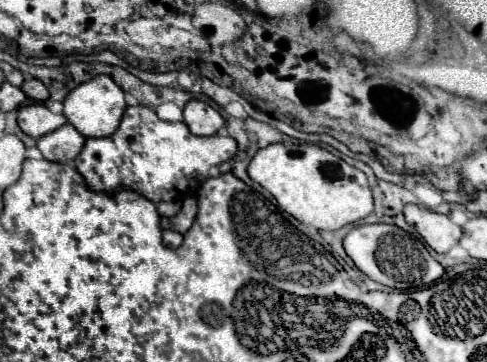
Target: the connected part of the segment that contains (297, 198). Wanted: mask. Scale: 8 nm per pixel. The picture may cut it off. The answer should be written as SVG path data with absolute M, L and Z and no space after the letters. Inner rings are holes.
M312 143L270 144L254 155L248 165L248 175L252 181L268 189L286 213L318 231L338 231L340 227L356 223L374 211L366 175Z

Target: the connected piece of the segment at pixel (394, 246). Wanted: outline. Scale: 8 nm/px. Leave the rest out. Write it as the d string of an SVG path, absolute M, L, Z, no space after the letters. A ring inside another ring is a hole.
M384 223L354 227L344 237L344 249L348 257L354 261L354 265L370 279L402 291L414 291L426 287L436 279L440 279L444 273L444 267L428 253L422 239L414 237L412 233L406 233L400 227L392 227Z

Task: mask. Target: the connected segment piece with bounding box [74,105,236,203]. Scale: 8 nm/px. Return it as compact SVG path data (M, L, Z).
M128 107L114 135L104 139L86 139L82 153L74 159L76 171L96 193L116 195L120 189L130 189L152 203L182 201L204 183L208 169L232 159L236 141L232 137L210 135L196 137L184 123L162 121L152 107Z

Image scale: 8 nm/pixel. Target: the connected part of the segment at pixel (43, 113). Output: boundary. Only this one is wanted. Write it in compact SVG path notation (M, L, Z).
M32 103L32 105L24 105L18 109L18 125L20 129L38 139L58 127L62 127L66 123L66 117L62 113L52 113L44 103Z

